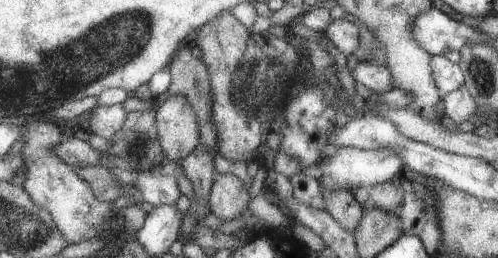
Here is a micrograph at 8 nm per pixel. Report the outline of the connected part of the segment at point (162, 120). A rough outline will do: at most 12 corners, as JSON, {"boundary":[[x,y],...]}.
{"boundary":[[178,90],[155,119],[167,162],[199,144],[198,114]]}

